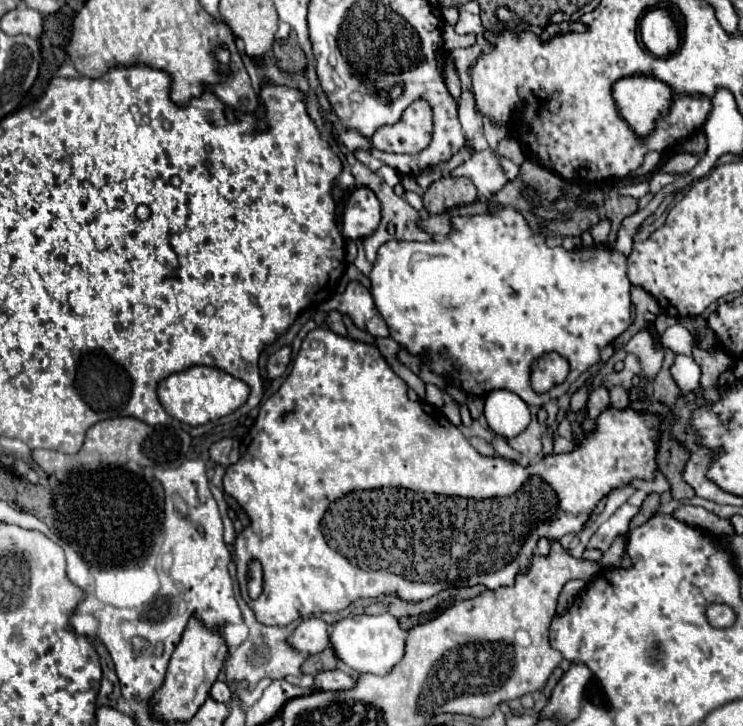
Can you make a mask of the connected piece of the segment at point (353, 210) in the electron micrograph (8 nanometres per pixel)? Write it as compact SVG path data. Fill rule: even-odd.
M358 187L342 215L342 235L346 239L364 239L376 231L380 223L380 203L368 187Z

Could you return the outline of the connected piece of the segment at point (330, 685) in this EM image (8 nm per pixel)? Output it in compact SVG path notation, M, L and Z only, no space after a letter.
M332 669L332 671L322 671L314 675L314 687L316 689L330 689L330 691L344 691L354 687L354 677L340 671L340 669Z

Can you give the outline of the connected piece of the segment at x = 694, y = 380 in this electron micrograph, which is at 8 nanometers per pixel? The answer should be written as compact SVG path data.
M676 355L670 373L674 381L680 385L682 391L698 391L698 379L700 379L700 367L696 361L688 355Z

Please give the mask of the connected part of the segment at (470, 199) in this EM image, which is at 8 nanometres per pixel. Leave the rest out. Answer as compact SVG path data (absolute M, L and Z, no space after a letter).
M446 177L446 179L434 181L428 187L424 195L424 209L430 215L440 215L454 207L470 205L474 203L474 199L478 199L478 193L474 189L474 183L470 183L470 179L460 177L454 181L452 177Z

